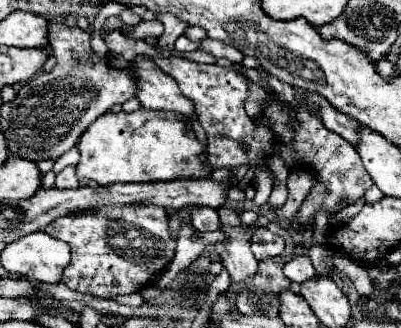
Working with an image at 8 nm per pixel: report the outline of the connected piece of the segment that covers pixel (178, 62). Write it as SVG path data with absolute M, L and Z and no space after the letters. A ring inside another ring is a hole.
M180 56L152 60L158 62L162 72L170 74L178 82L182 94L196 104L196 116L208 134L208 162L212 170L226 168L236 172L238 168L246 166L248 170L256 172L258 164L266 162L270 156L280 156L288 170L294 170L298 164L306 166L306 172L314 178L314 186L290 224L294 234L304 232L306 226L314 222L320 208L336 214L348 202L358 202L372 186L372 178L362 166L356 148L342 136L336 136L336 132L328 132L316 112L308 112L304 94L296 92L294 104L286 104L278 100L276 92L266 92L266 108L260 112L260 116L250 118L244 110L244 102L250 94L250 82L244 74L218 64L198 64ZM242 144L248 144L248 148L242 148Z

